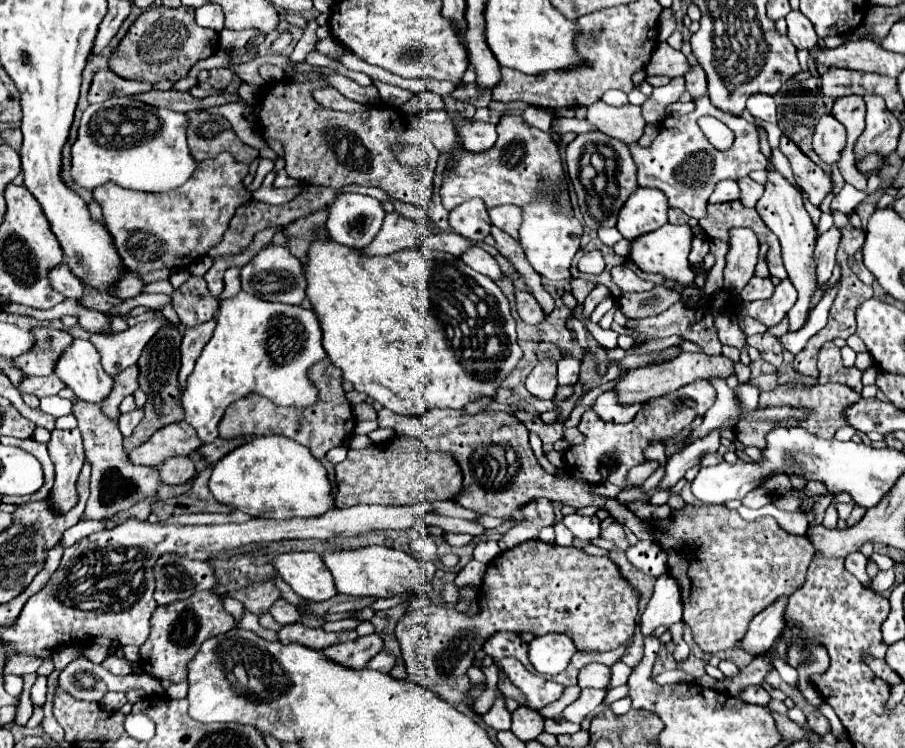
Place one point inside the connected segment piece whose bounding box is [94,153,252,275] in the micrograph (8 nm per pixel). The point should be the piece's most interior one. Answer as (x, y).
(174, 230)

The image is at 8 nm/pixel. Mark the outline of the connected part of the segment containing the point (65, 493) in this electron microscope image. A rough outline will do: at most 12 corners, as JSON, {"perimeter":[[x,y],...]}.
{"perimeter":[[54,429],[48,453],[56,481],[48,497],[56,513],[78,503],[84,463],[80,431]]}

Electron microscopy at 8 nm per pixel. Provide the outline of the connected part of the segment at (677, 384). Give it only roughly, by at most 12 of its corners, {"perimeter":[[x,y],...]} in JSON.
{"perimeter":[[680,353],[630,369],[616,385],[624,405],[664,397],[698,379],[728,379],[724,355]]}

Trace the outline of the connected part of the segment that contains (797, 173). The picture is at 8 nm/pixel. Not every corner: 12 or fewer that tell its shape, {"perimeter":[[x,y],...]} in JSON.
{"perimeter":[[780,139],[796,183],[816,207],[832,193],[830,177],[790,139]]}

